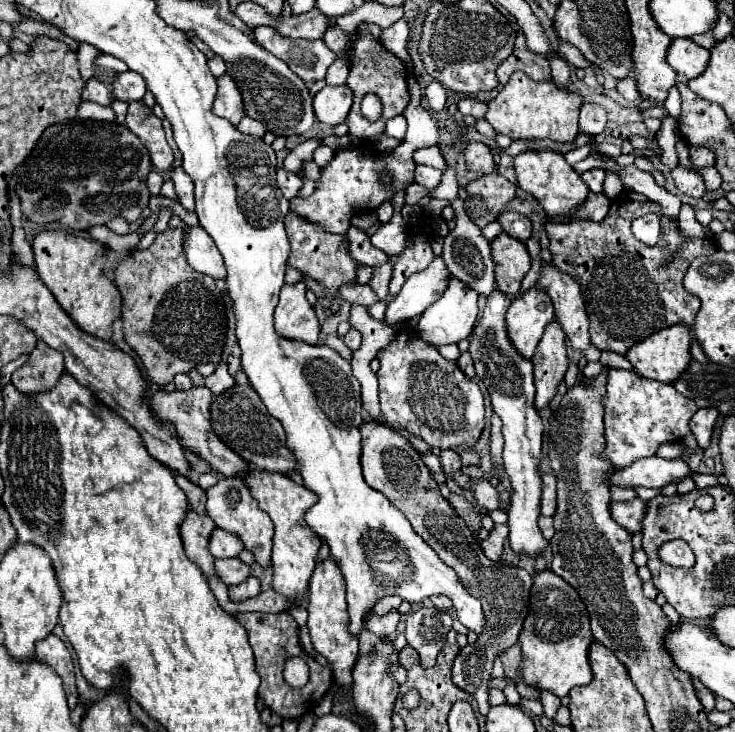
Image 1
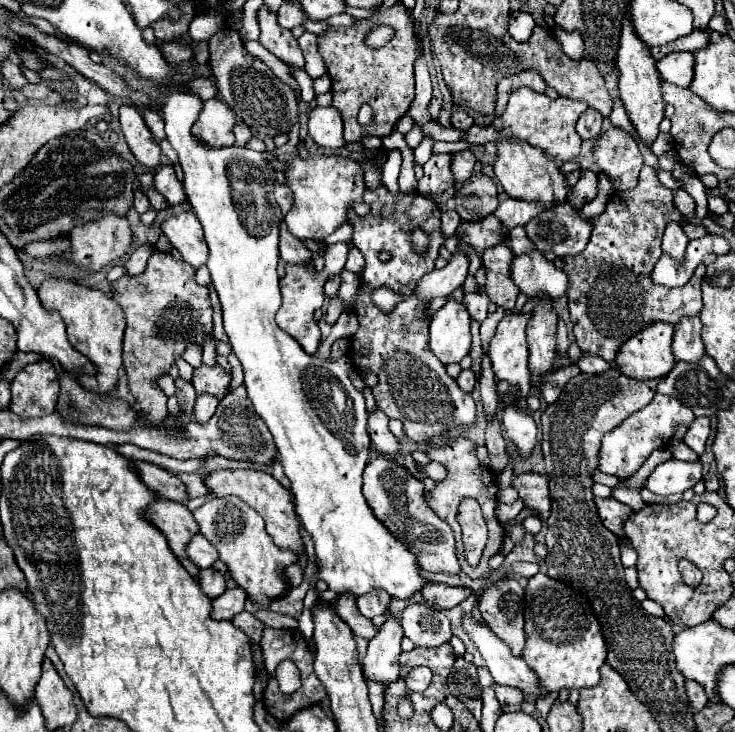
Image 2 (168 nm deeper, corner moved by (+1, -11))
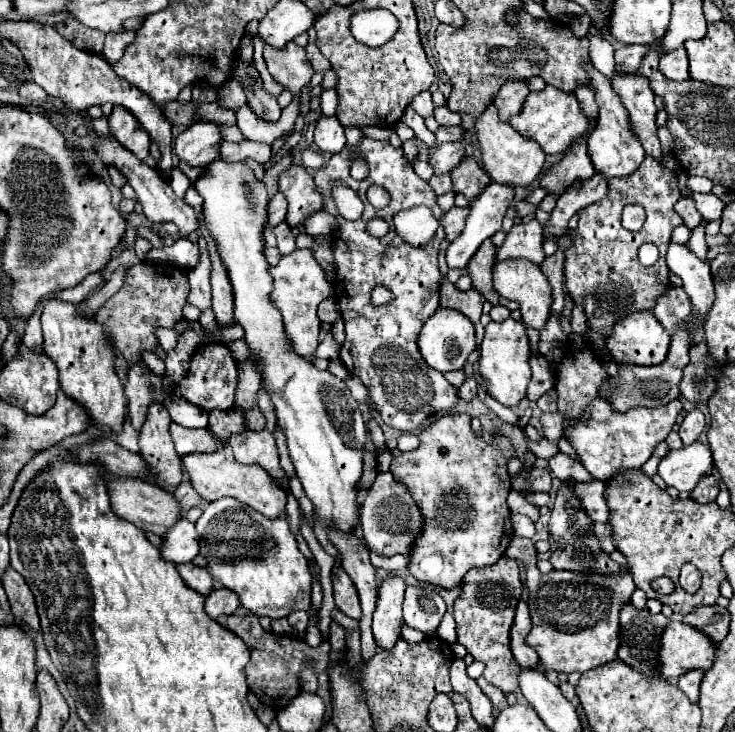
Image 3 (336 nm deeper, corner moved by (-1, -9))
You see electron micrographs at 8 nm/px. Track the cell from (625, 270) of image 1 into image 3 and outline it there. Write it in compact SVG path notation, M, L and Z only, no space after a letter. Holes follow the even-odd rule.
M650 156L632 176L608 178L608 192L606 198L578 212L578 226L570 232L572 246L566 248L564 260L566 290L576 304L584 306L590 328L602 336L612 332L618 318L638 310L652 310L656 298L670 288L666 250L672 230L682 224L682 218L674 210L676 200L682 196L678 176ZM626 204L644 206L646 222L640 232L630 232L622 226L620 218ZM646 242L656 244L660 250L654 266L642 266L638 260L638 248Z

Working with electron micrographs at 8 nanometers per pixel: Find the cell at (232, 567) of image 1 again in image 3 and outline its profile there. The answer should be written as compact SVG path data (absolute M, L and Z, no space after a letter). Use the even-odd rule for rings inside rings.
M178 564L176 568L188 588L196 590L202 596L208 596L212 592L212 576L208 574L208 570L198 568L194 564Z

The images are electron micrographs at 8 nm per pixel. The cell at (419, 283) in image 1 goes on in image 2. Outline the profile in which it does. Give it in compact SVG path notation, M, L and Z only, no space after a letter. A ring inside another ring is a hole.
M462 250L454 252L452 260L448 262L446 268L442 270L432 270L422 276L420 284L416 284L414 296L422 302L428 304L434 298L448 298L456 288L464 284L464 278L468 274L468 260Z

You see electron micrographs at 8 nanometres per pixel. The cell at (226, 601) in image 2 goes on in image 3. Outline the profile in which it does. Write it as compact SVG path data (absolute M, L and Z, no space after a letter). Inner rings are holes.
M226 588L214 590L206 596L206 614L210 618L218 618L222 614L232 614L238 608L238 596Z

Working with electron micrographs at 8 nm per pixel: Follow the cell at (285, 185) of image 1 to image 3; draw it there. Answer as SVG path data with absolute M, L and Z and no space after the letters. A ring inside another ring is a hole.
M278 192L270 202L268 202L268 226L276 226L286 218L286 208L288 202L286 198Z

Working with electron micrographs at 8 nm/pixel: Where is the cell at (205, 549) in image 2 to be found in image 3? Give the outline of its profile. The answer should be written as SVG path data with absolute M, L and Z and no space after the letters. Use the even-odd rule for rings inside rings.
M184 516L166 532L166 538L162 538L160 554L164 560L170 560L174 564L180 562L192 562L192 558L198 554L198 532L192 522L188 522Z

